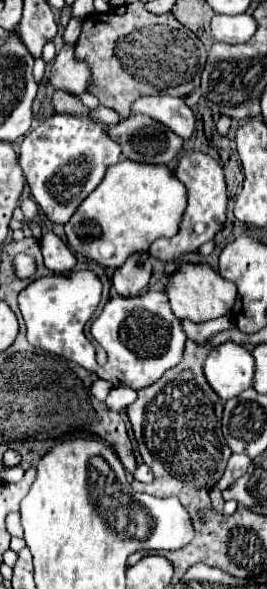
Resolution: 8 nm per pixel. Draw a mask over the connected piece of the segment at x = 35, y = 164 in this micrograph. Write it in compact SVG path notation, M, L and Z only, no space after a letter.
M56 114L24 136L18 160L40 210L50 222L66 224L84 198L102 182L106 168L120 162L120 146L108 138L104 124L80 116Z

